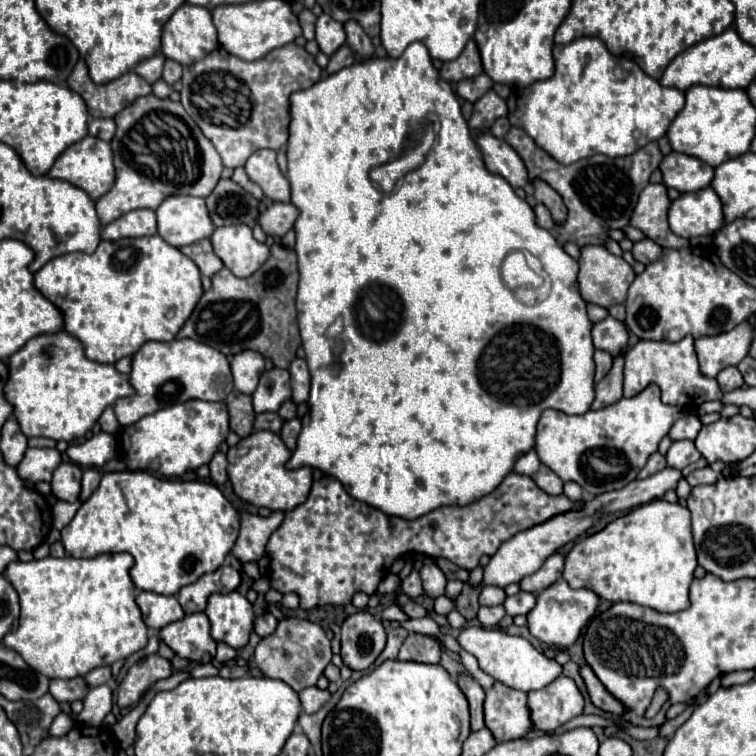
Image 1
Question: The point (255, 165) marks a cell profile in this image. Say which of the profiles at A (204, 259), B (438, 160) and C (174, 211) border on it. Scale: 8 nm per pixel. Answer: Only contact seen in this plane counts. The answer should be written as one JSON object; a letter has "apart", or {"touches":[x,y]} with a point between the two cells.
{"A":"apart","B":{"touches":[289,187]},"C":"apart"}

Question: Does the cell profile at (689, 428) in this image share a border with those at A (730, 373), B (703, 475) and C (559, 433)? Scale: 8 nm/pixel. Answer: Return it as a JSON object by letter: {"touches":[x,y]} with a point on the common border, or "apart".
{"A":"apart","B":"apart","C":{"touches":[675,422]}}

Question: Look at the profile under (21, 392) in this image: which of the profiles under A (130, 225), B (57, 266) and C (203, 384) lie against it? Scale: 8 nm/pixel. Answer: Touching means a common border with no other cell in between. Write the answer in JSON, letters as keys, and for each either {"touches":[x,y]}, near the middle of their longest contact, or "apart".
{"A":"apart","B":{"touches":[84,349]},"C":{"touches":[128,395]}}

